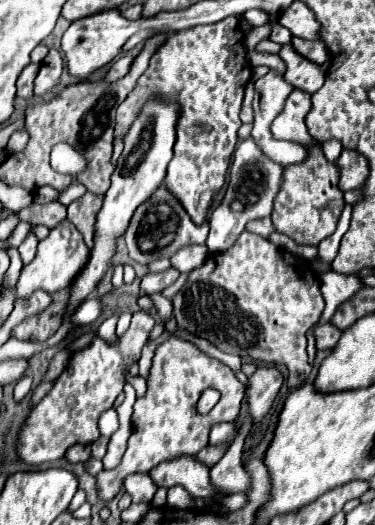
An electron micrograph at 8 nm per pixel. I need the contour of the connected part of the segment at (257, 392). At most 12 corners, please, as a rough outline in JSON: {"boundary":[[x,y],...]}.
{"boundary":[[276,368],[250,376],[250,416],[258,424],[282,386]]}

